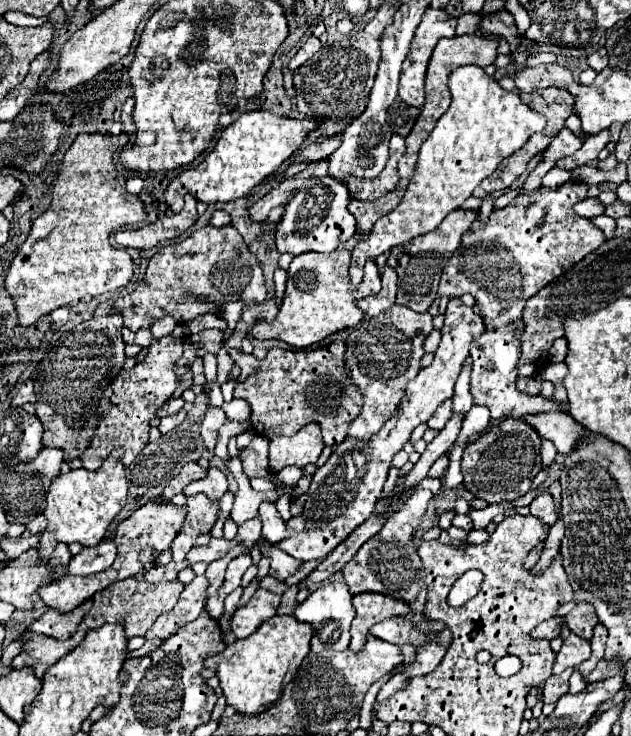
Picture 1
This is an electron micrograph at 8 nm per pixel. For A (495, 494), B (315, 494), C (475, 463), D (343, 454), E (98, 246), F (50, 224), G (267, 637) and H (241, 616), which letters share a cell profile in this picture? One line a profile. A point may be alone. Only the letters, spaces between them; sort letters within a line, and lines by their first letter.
A C
B D
E F
G
H

